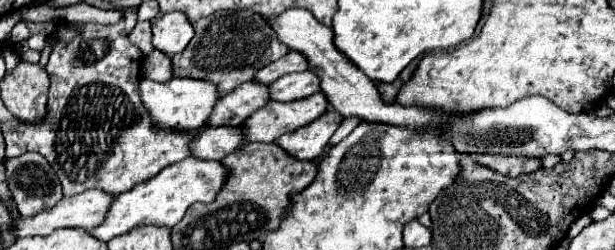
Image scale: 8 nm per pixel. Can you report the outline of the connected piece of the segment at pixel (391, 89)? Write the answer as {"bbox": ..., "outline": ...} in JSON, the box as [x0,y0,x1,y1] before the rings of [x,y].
{"bbox":[375,61,417,101],"outline":[[[413,61],[407,69],[403,69],[401,71],[401,75],[393,81],[393,83],[375,83],[377,85],[377,89],[379,89],[379,93],[381,93],[381,97],[385,99],[385,101],[393,101],[395,97],[397,97],[397,93],[399,93],[399,89],[411,79],[411,73],[415,71],[415,67],[417,67],[417,61]]]}

